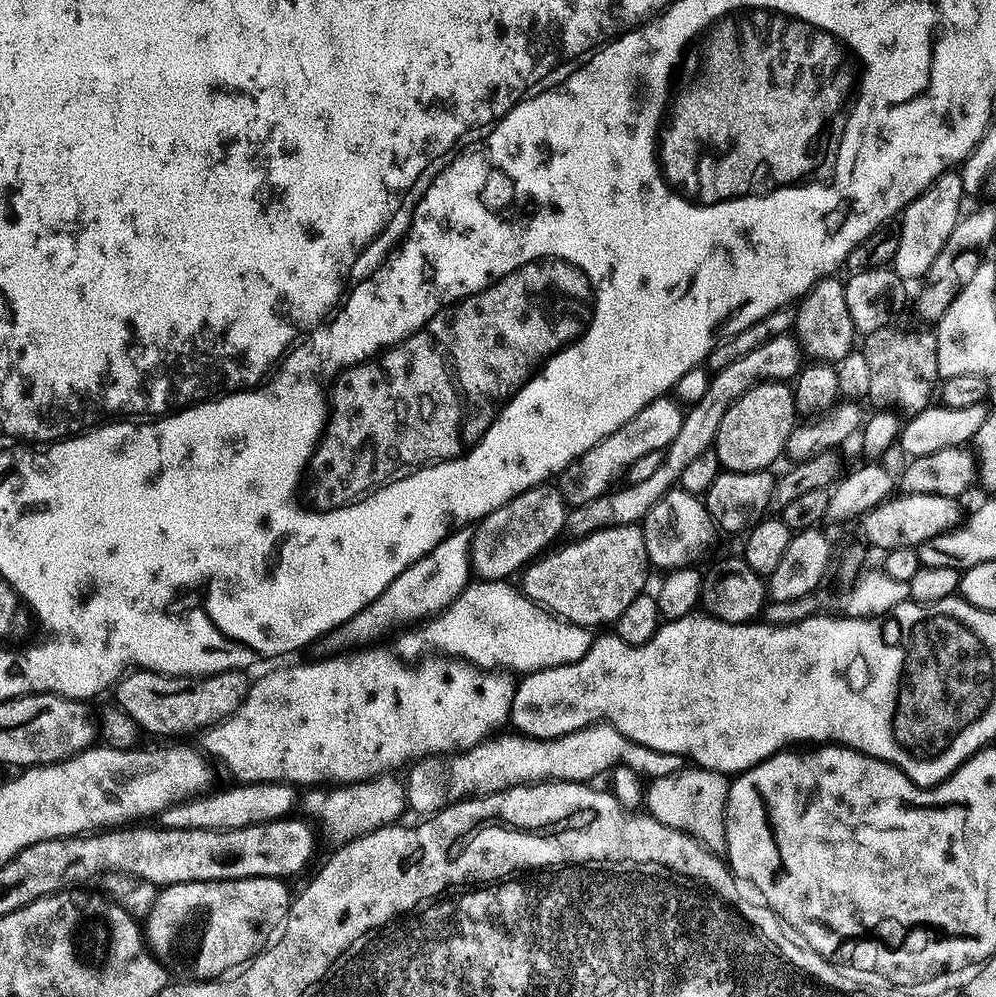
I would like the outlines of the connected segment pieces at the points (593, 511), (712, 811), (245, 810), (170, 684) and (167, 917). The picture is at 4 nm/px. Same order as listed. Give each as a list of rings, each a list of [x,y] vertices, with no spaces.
[[[777,334],[762,342],[746,358],[738,358],[738,362],[730,362],[721,372],[715,373],[710,382],[710,390],[696,404],[691,405],[684,415],[682,430],[678,430],[678,438],[670,442],[664,452],[664,461],[646,482],[628,484],[620,488],[603,492],[598,498],[594,498],[585,504],[575,505],[568,513],[567,531],[573,537],[579,538],[588,535],[589,532],[600,532],[603,528],[617,528],[627,524],[639,525],[644,516],[663,494],[671,488],[679,485],[682,478],[682,470],[698,454],[702,454],[707,448],[713,447],[718,434],[718,426],[722,422],[722,414],[730,410],[730,406],[746,390],[750,390],[761,382],[788,382],[797,377],[806,364],[806,353],[801,347],[799,339],[792,334]]]
[[[685,766],[674,774],[652,780],[644,793],[647,815],[679,832],[685,832],[703,848],[717,854],[726,849],[724,811],[728,801],[729,777],[722,772],[699,766]]]
[[[258,783],[236,784],[228,790],[179,801],[164,808],[157,815],[161,828],[172,829],[226,829],[245,828],[247,825],[264,824],[266,821],[285,819],[296,802],[297,789],[291,784]]]
[[[132,670],[115,685],[115,703],[141,729],[156,736],[184,736],[219,724],[240,709],[246,698],[249,677],[243,671],[214,672],[211,676],[166,676],[163,672]]]
[[[275,876],[169,884],[157,893],[154,906],[147,914],[147,943],[153,949],[176,948],[180,944],[180,936],[188,932],[189,938],[196,943],[188,952],[188,968],[193,972],[193,977],[201,980],[223,977],[259,955],[265,947],[264,940],[271,936],[275,928],[277,931],[283,925],[290,907],[290,895],[288,896],[288,888],[284,884],[287,883]]]

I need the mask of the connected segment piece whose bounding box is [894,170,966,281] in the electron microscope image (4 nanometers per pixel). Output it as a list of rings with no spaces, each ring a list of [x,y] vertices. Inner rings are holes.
[[[959,171],[943,172],[917,200],[908,203],[902,219],[899,221],[900,241],[896,251],[894,267],[901,281],[916,280],[928,275],[931,264],[937,258],[939,251],[946,244],[950,232],[962,217],[960,203],[964,200],[966,189],[964,178]]]

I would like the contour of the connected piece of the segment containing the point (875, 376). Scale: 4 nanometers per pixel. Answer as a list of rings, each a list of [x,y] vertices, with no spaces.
[[[885,326],[867,333],[863,337],[862,351],[865,354],[867,367],[870,369],[870,388],[867,399],[872,400],[872,408],[876,410],[901,410],[906,414],[921,412],[933,403],[932,391],[937,391],[938,381],[938,342],[935,331],[924,328],[892,328]]]

